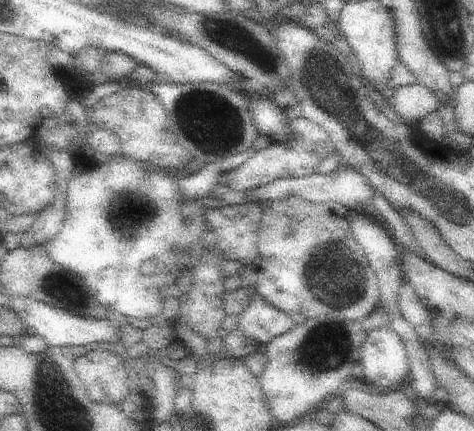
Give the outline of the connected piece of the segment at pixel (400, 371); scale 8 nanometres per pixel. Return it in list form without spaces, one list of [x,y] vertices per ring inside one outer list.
[[[372,328],[368,330],[368,338],[362,345],[358,362],[358,372],[362,374],[362,379],[382,392],[400,388],[404,380],[411,376],[411,366],[402,339],[392,328]]]

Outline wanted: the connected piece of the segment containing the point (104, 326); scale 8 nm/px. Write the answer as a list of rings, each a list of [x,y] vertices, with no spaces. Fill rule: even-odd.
[[[9,297],[10,307],[29,326],[31,332],[40,335],[48,346],[72,346],[90,345],[92,342],[107,342],[113,345],[121,343],[121,332],[108,319],[97,319],[85,317],[61,309],[60,307],[30,298],[30,297]]]

